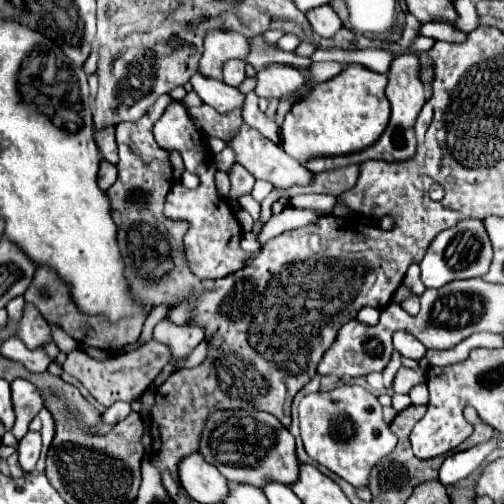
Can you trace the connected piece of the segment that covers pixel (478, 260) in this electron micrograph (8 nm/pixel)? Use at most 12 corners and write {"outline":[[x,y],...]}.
{"outline":[[480,219],[442,231],[420,263],[426,287],[480,277],[492,245]]}

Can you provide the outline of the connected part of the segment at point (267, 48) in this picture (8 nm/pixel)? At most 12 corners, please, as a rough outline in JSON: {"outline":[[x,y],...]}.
{"outline":[[262,37],[250,39],[246,63],[256,71],[282,63],[304,69],[312,61],[280,51],[264,43]]}

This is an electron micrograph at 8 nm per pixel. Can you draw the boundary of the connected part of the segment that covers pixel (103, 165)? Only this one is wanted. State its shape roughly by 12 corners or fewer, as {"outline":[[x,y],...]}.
{"outline":[[106,159],[98,171],[100,189],[108,189],[116,181],[116,165]]}

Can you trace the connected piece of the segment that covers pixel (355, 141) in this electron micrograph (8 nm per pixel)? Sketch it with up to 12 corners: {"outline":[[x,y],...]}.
{"outline":[[352,63],[292,105],[282,147],[300,163],[370,147],[388,77]]}

